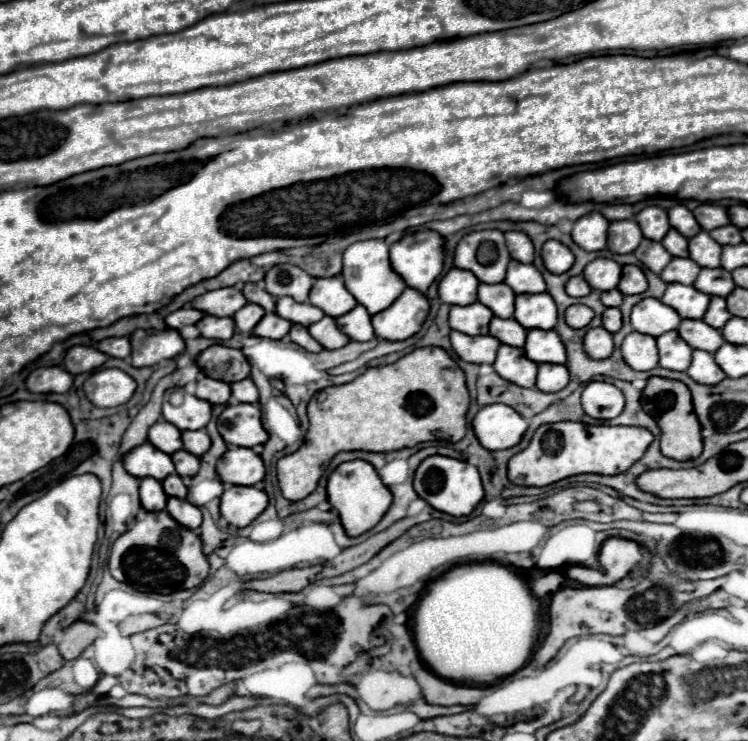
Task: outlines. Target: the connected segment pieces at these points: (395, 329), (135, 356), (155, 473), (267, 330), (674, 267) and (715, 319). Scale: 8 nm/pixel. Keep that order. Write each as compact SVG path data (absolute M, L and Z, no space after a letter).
M404 289L404 293L384 311L372 317L372 327L378 339L384 341L404 341L420 331L430 311L428 299L414 291Z
M138 329L130 335L130 343L132 343L130 363L134 367L152 367L184 351L184 339L174 329L164 331Z
M144 443L144 445L128 451L128 455L122 457L122 463L124 463L124 469L132 477L138 477L138 479L154 477L154 479L162 481L170 473L174 473L174 463L172 463L170 455L162 453L160 449L156 449L150 443Z
M268 313L254 327L252 335L260 335L260 337L266 337L266 339L282 339L290 331L290 327L292 327L292 323L288 323L286 319L280 319L278 315Z
M674 257L664 271L660 273L664 283L682 283L682 285L692 285L696 275L700 273L700 267L692 261L692 259L682 259L682 257Z
M712 297L710 299L710 307L704 315L704 323L708 323L710 327L716 327L716 329L722 329L724 323L730 319L732 315L728 313L726 309L726 299L722 297Z

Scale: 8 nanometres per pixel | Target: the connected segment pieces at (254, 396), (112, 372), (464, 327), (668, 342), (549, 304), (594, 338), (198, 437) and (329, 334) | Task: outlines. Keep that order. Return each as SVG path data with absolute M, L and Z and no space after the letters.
M244 379L238 383L232 383L232 397L238 403L256 403L258 401L258 389L252 383L252 379Z
M98 369L84 381L84 393L96 407L124 405L136 389L136 381L120 369Z
M472 303L466 307L454 305L450 309L450 327L454 331L466 333L466 335L488 335L488 323L494 317L494 313L482 305L482 303Z
M668 331L658 339L658 353L660 353L660 367L672 371L686 371L692 359L692 347L680 339L678 331Z
M548 293L516 295L514 319L524 329L554 329L558 321L556 305Z
M604 327L588 329L584 337L584 351L590 359L608 359L608 355L612 355L612 349L612 335Z
M204 429L184 431L182 439L184 439L184 449L196 457L202 457L210 449L210 437Z
M324 317L318 323L312 323L312 327L308 327L308 333L324 347L324 349L340 349L344 347L350 339L336 327L332 317Z

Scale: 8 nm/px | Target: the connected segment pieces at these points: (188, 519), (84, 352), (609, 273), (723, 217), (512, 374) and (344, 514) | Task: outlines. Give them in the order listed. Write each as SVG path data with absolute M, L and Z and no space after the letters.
M170 497L168 499L168 505L166 505L166 511L172 515L172 519L176 519L182 527L188 527L188 529L198 529L200 523L202 523L202 513L198 507L194 507L192 503L188 503L186 499L176 499L176 497Z
M72 347L66 355L64 361L60 363L60 367L64 367L70 375L78 375L78 373L86 373L86 371L94 371L98 369L104 361L108 359L108 355L90 349L90 347Z
M598 257L586 265L582 275L592 289L610 291L610 289L616 289L618 281L620 281L620 273L622 273L622 267L616 261Z
M702 203L702 205L698 205L692 213L694 213L696 221L700 223L700 227L702 227L704 231L712 231L712 229L716 229L716 227L724 227L724 225L730 223L726 209L720 207L720 205Z
M502 345L498 349L498 357L492 365L496 369L496 373L510 381L516 383L518 387L532 387L536 383L536 369L538 365L532 363L522 349L510 347L510 345Z
M348 461L336 467L336 471L328 477L326 493L332 509L340 515L340 523L348 537L358 537L372 529L384 517L392 503L390 489L382 483L376 469L366 461Z

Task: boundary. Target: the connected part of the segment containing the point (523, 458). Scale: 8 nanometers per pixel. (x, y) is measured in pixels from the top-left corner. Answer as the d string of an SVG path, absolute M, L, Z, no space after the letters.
M560 421L536 429L528 447L508 461L508 479L524 487L546 487L578 473L618 475L636 463L652 443L652 433L642 427L610 427Z

